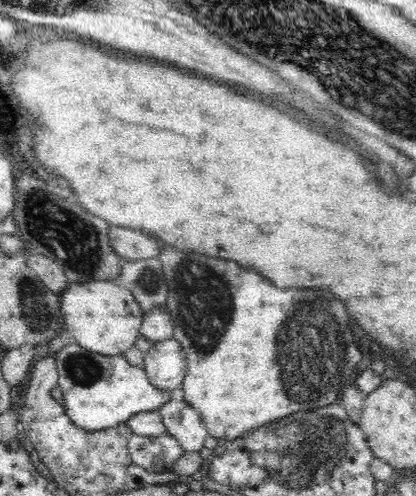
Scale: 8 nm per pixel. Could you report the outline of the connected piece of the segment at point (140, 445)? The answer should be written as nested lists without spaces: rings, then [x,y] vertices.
[[[167,432],[160,436],[133,434],[128,448],[133,464],[154,474],[170,473],[174,463],[185,453],[180,443]]]

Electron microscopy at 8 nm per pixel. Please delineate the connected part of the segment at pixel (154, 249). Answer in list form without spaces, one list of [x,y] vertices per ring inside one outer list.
[[[110,225],[108,238],[114,253],[122,261],[149,260],[159,257],[161,252],[156,243],[157,239],[141,229]]]

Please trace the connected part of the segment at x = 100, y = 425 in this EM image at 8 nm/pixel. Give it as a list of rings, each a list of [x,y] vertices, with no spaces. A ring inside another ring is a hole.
[[[78,343],[67,344],[55,354],[56,368],[59,374],[58,388],[62,392],[65,414],[76,426],[90,432],[106,430],[129,421],[140,412],[159,411],[170,400],[170,393],[156,388],[149,379],[144,366],[136,366],[126,360],[123,354],[104,356],[96,354]]]

